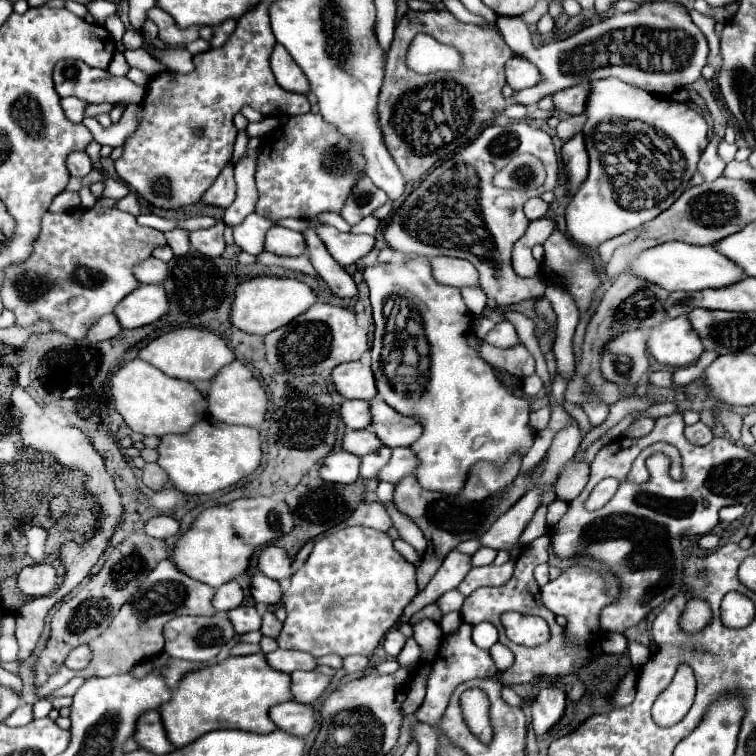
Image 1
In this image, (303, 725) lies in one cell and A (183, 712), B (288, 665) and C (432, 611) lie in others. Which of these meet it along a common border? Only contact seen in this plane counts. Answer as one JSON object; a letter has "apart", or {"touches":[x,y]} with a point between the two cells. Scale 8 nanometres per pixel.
{"A":{"touches":[271,707]},"B":"apart","C":"apart"}

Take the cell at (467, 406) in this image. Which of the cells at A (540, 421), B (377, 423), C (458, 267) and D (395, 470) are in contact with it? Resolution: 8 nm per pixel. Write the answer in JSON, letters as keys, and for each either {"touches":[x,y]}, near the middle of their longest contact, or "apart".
{"A":{"touches":[530,423]},"B":{"touches":[403,416]},"C":{"touches":[437,280]},"D":{"touches":[416,459]}}

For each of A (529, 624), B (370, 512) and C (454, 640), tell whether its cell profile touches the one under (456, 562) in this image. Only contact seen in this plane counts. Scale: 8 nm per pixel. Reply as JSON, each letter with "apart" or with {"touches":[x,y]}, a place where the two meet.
{"A":"apart","B":"apart","C":"apart"}

